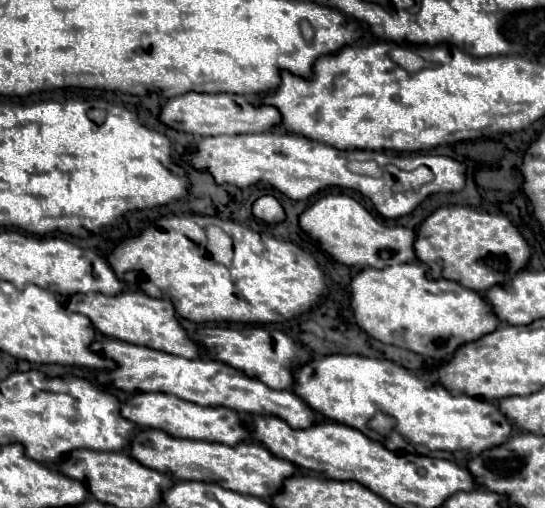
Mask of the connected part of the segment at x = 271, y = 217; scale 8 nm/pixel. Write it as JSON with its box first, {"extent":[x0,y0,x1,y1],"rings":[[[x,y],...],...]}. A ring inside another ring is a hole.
{"extent":[253,194,285,224],"rings":[[[267,194],[267,196],[261,196],[253,202],[253,216],[263,220],[263,222],[277,224],[277,222],[285,220],[285,210],[275,196]]]}

